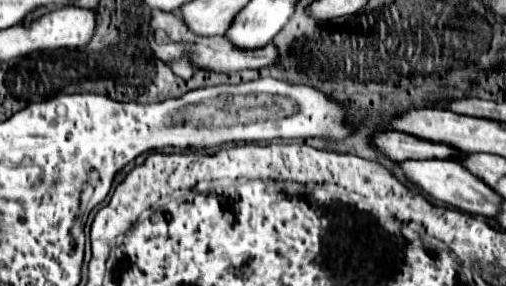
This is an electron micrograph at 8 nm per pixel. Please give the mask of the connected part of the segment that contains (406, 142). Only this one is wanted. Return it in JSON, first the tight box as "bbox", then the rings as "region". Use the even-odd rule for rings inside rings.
{"bbox":[375,131,463,161],"region":[[[387,131],[375,137],[375,149],[387,155],[391,161],[407,161],[407,159],[459,159],[463,151],[451,147],[447,143],[431,143],[427,139],[419,139],[415,135],[407,135],[401,131]]]}

